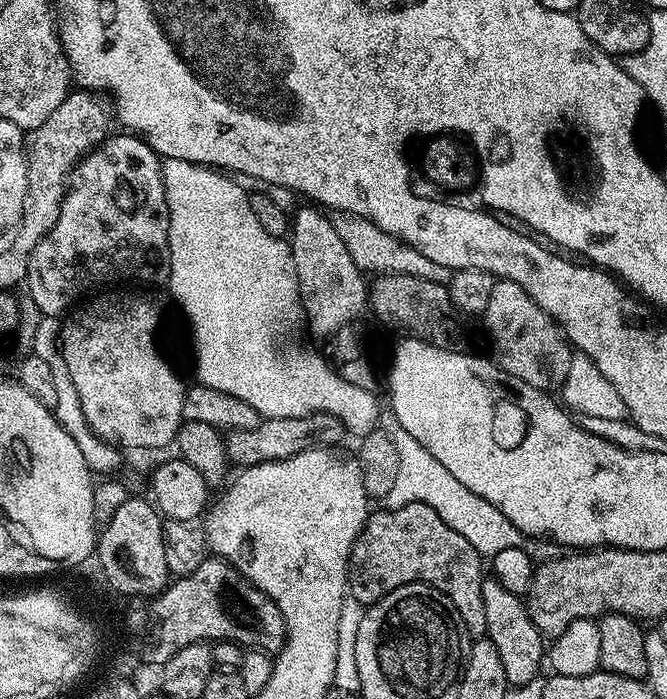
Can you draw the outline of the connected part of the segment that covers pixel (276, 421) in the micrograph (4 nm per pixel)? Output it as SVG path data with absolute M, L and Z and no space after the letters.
M315 412L309 416L302 418L274 418L273 420L261 419L258 426L253 428L237 428L229 431L226 436L228 459L233 465L247 466L249 464L265 464L266 462L274 462L275 460L285 460L286 458L294 458L294 454L302 454L311 448L330 448L340 446L346 437L346 429L344 423L338 418L334 418L334 414L326 414L325 412Z

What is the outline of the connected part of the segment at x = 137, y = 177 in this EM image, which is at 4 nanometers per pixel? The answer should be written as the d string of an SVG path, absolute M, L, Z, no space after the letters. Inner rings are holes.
M135 134L116 135L109 135L72 169L58 222L54 222L50 234L46 234L30 254L26 289L40 316L63 317L83 292L99 284L128 284L133 280L136 284L167 285L170 274L168 203L164 197L161 157Z

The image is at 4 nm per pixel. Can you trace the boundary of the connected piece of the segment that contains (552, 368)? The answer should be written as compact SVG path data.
M497 279L494 290L490 293L490 302L486 302L486 310L482 313L484 328L488 331L488 340L492 343L491 359L506 374L514 378L522 378L530 386L551 393L560 390L566 382L574 349L568 343L560 325L518 286L518 282Z

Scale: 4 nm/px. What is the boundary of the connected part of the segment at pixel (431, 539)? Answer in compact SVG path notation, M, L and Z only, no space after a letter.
M410 502L401 508L393 508L391 510L383 510L384 512L373 511L365 522L364 528L360 531L360 537L354 542L352 553L348 559L348 590L347 595L353 600L357 600L359 604L370 605L376 604L383 596L390 594L395 588L401 588L403 584L428 584L432 588L436 588L446 598L450 598L452 605L458 610L458 614L464 620L464 625L468 631L469 637L484 638L487 637L486 630L486 602L482 602L482 582L486 579L486 568L482 563L482 557L478 550L474 550L474 546L470 546L470 542L466 542L466 538L462 538L462 534L458 534L458 530L450 530L450 526L446 526L446 522L442 522L442 518L438 518L438 510L434 510L430 506L426 506L422 502Z

